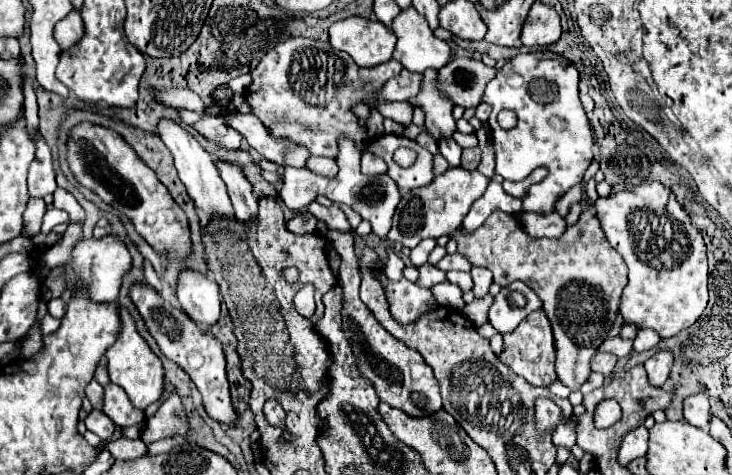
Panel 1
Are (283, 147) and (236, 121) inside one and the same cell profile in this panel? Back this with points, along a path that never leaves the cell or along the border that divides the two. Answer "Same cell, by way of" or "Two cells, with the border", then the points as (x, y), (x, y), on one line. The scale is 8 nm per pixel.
Same cell, by way of (259, 135)

